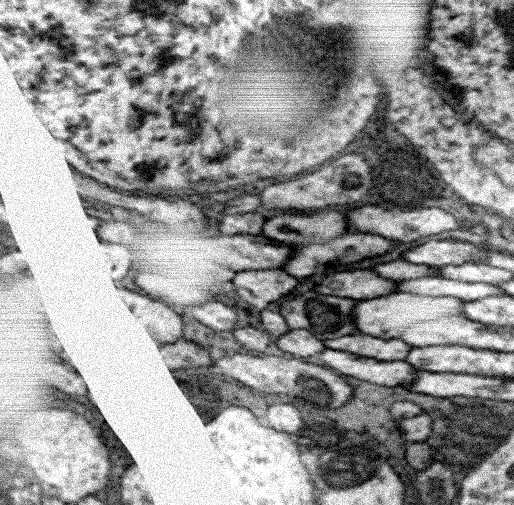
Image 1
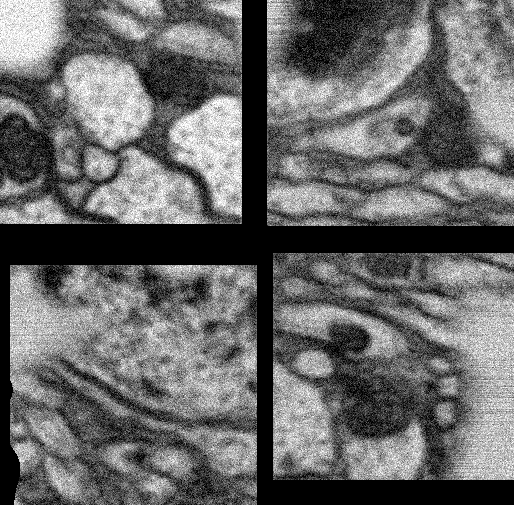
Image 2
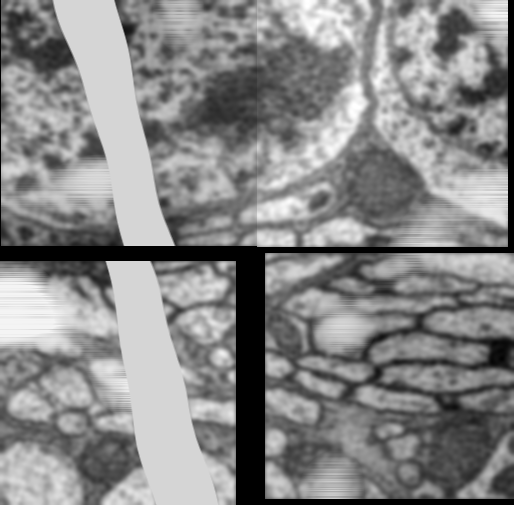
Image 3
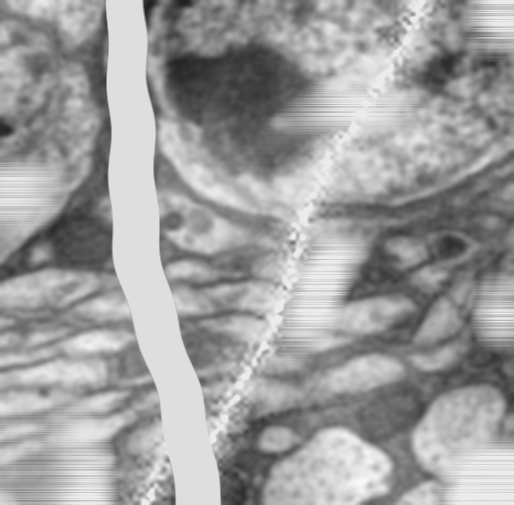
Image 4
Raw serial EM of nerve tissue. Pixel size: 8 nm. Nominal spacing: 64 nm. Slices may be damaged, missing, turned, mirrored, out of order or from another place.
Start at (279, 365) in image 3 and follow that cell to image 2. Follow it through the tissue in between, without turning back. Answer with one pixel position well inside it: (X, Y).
(358, 290)

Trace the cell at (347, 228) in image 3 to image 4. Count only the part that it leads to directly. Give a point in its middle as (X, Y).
(34, 290)

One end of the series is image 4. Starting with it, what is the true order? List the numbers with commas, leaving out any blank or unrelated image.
4, 2, 1, 3

